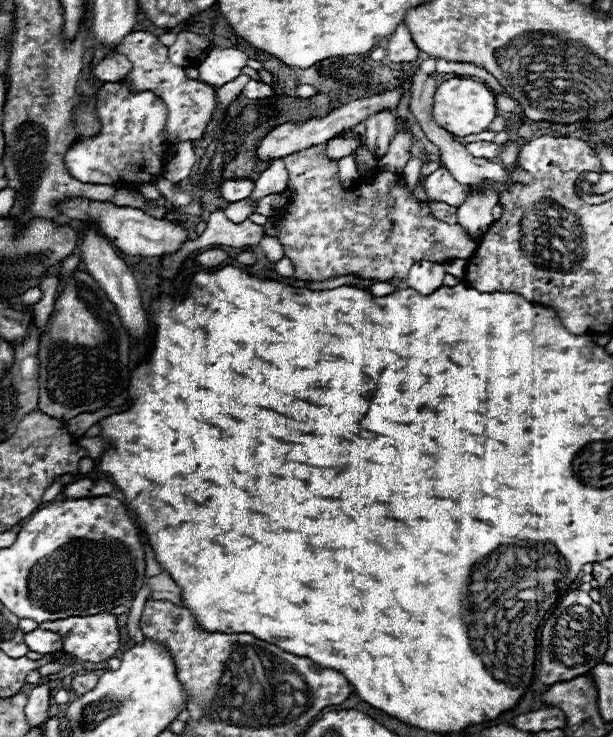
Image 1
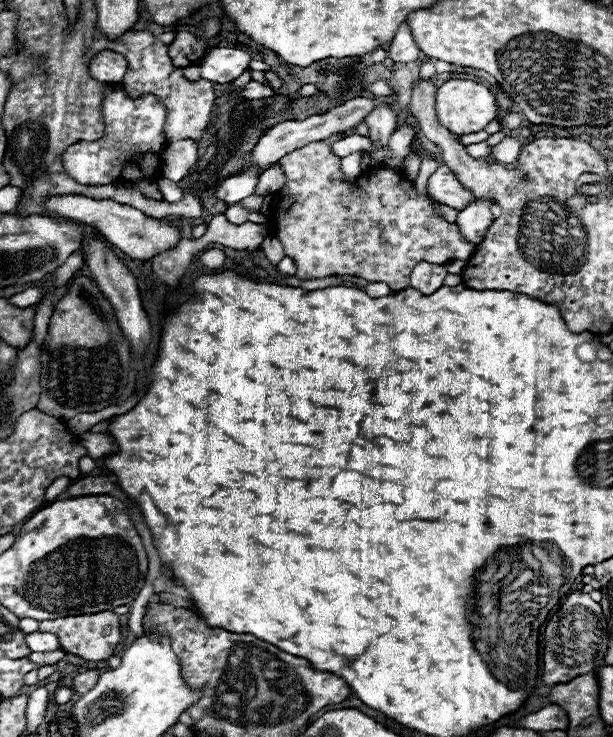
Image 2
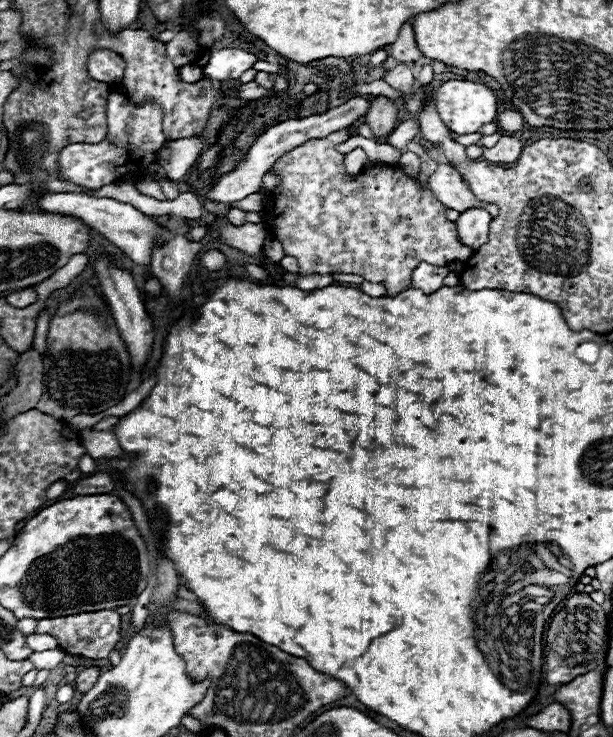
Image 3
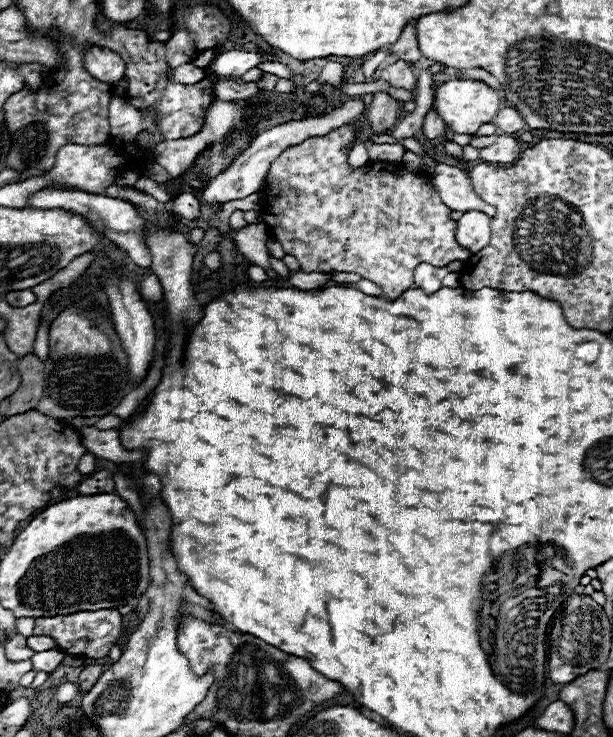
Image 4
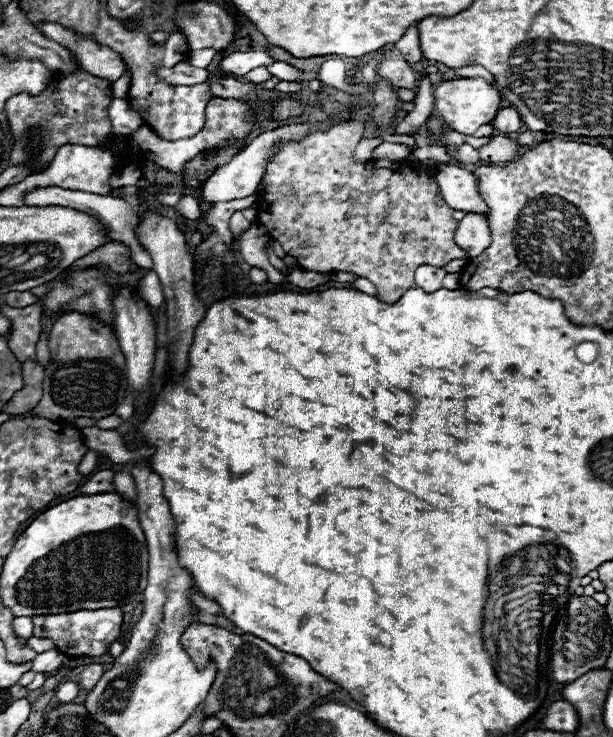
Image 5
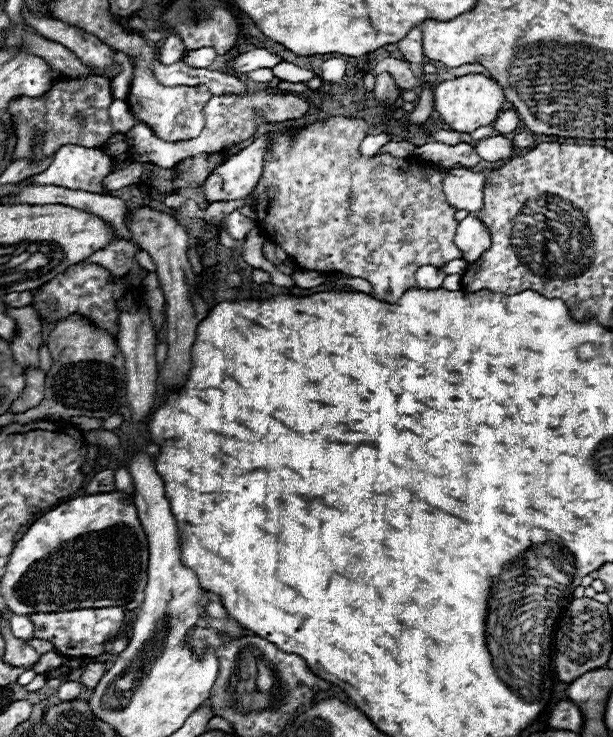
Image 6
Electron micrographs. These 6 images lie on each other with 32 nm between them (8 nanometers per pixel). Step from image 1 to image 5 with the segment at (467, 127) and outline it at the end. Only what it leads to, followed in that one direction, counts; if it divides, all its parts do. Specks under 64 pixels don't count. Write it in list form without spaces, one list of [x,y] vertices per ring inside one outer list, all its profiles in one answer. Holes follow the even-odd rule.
[[[458,78],[458,80],[446,80],[436,86],[434,90],[434,110],[436,114],[454,130],[460,134],[474,134],[482,124],[490,124],[498,110],[502,96],[498,88],[488,84],[482,78]]]

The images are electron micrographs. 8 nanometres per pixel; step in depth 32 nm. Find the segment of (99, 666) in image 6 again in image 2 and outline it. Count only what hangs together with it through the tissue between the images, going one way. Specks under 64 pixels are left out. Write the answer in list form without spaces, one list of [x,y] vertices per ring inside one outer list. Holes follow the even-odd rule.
[[[86,670],[84,674],[78,674],[72,682],[72,688],[78,692],[78,694],[86,694],[88,690],[92,690],[98,682],[98,672],[96,670]]]

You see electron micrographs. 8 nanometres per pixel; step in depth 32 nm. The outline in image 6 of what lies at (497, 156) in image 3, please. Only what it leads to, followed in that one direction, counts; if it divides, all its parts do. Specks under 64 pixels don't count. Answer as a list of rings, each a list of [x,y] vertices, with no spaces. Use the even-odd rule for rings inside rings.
[[[490,136],[480,146],[476,146],[476,152],[486,162],[498,162],[498,160],[510,160],[514,156],[514,144],[506,136]]]

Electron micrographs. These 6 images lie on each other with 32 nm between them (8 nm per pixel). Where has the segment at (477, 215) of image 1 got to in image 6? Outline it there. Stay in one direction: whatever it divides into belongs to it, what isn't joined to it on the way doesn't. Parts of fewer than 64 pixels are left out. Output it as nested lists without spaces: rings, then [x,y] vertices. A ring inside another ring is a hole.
[[[468,214],[464,220],[460,220],[454,242],[464,252],[464,260],[468,264],[472,264],[476,258],[480,258],[480,254],[484,250],[488,250],[490,234],[488,234],[488,228],[482,220]]]

